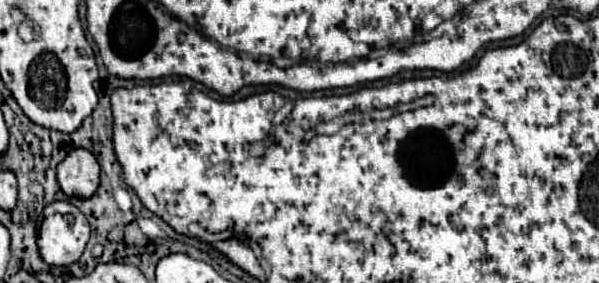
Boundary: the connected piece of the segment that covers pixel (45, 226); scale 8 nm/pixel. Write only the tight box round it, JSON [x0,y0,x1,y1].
[38,201,90,265]

